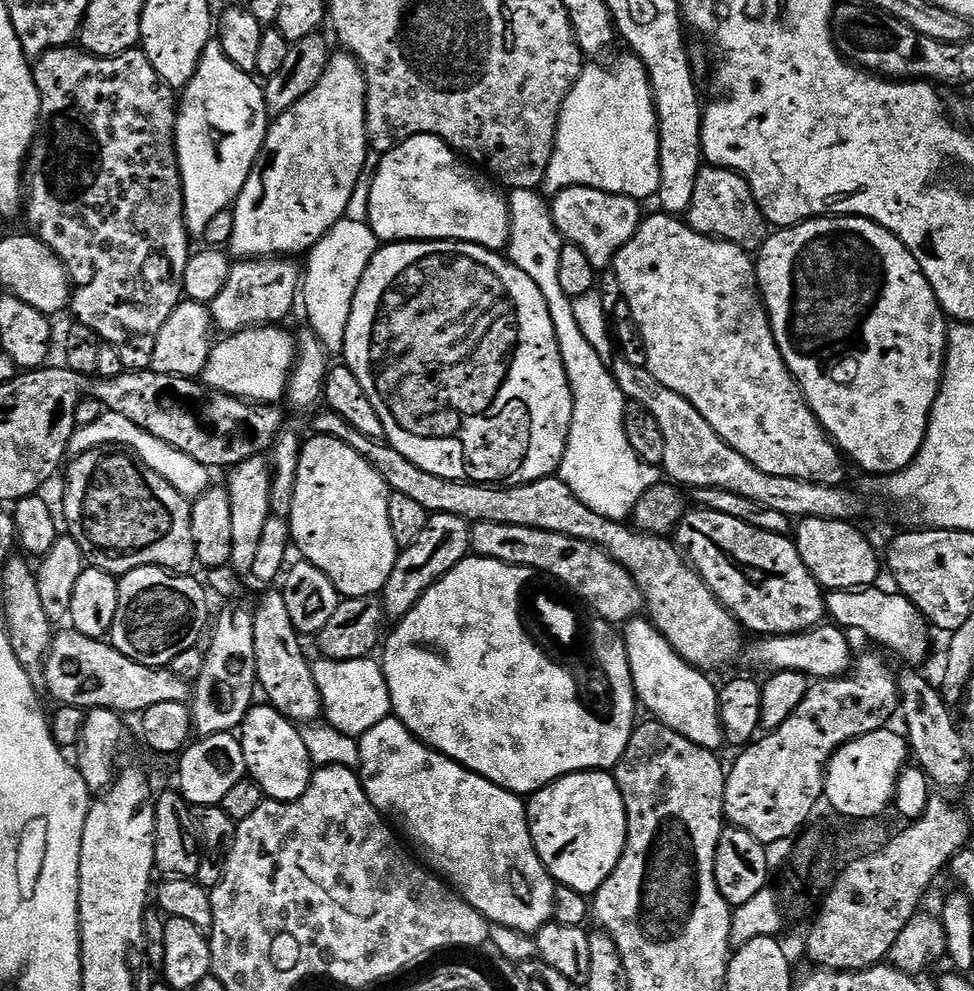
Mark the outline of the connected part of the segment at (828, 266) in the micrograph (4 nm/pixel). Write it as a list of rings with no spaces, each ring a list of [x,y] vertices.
[[[821,216],[814,220],[803,220],[800,224],[795,224],[792,228],[781,228],[773,231],[768,239],[764,241],[758,255],[755,257],[754,263],[756,265],[756,283],[760,286],[760,294],[764,302],[764,309],[768,311],[770,318],[770,326],[774,334],[774,342],[778,346],[778,350],[782,354],[782,358],[786,362],[786,366],[792,372],[792,377],[796,380],[796,385],[800,387],[803,392],[805,400],[812,408],[812,412],[818,418],[818,422],[832,437],[836,443],[837,448],[849,461],[852,460],[864,472],[873,472],[877,478],[890,476],[894,472],[900,472],[904,468],[909,468],[912,465],[912,460],[920,453],[922,442],[926,438],[926,430],[928,429],[928,419],[932,413],[932,407],[936,401],[936,395],[940,392],[940,380],[944,376],[944,357],[948,350],[948,329],[950,327],[949,321],[944,321],[944,312],[940,309],[940,300],[936,297],[933,281],[926,279],[922,274],[922,270],[918,266],[918,262],[914,262],[914,254],[910,254],[910,250],[906,250],[906,246],[894,234],[890,234],[882,226],[878,226],[872,220],[867,220],[861,216]]]

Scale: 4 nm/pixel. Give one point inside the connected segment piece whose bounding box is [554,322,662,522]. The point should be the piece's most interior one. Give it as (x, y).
(599, 464)

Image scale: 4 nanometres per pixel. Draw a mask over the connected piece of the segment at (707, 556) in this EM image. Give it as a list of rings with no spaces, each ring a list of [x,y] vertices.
[[[708,507],[700,508],[697,512],[696,509],[689,510],[684,515],[680,525],[676,527],[674,543],[684,553],[688,563],[696,569],[702,582],[710,586],[720,603],[749,633],[760,632],[761,637],[793,636],[796,632],[805,632],[816,627],[825,619],[825,593],[814,574],[806,570],[806,562],[802,562],[802,554],[798,554],[795,539],[746,526],[746,522],[738,522],[738,518],[718,514]]]

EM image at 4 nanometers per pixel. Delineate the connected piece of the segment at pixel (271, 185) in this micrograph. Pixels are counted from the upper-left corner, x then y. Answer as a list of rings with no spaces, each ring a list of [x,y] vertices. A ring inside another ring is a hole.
[[[340,50],[330,56],[325,72],[318,79],[314,88],[305,97],[299,98],[298,102],[290,107],[290,110],[286,110],[269,123],[268,133],[264,139],[264,149],[258,154],[258,158],[250,170],[250,178],[246,178],[246,186],[242,186],[240,196],[234,205],[234,234],[230,241],[231,255],[236,258],[296,258],[299,257],[299,252],[301,254],[311,252],[320,237],[328,233],[338,221],[347,217],[350,194],[354,194],[354,186],[358,186],[358,174],[362,174],[364,163],[369,155],[364,72],[351,52]]]

